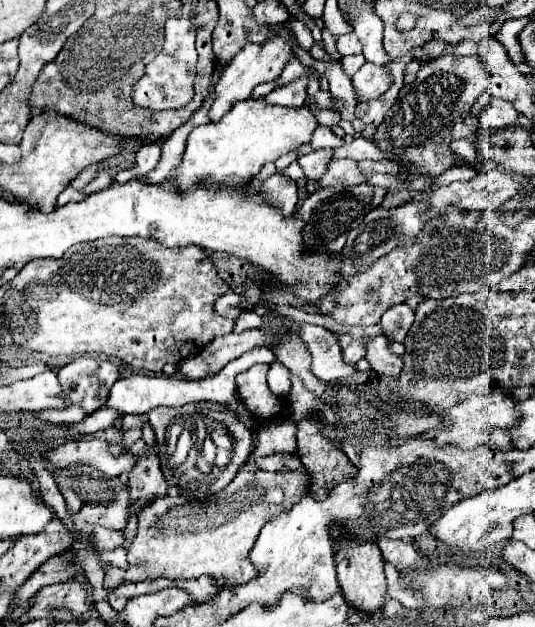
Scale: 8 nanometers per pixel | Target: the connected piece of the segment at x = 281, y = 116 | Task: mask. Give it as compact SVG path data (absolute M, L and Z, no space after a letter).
M265 98L237 102L217 124L205 124L191 132L185 156L177 170L173 170L171 178L179 182L181 190L187 190L207 178L215 178L227 186L231 186L231 180L247 182L261 170L265 162L275 162L279 156L293 152L301 144L307 144L317 126L319 122L309 104L299 108L271 106L265 102Z

